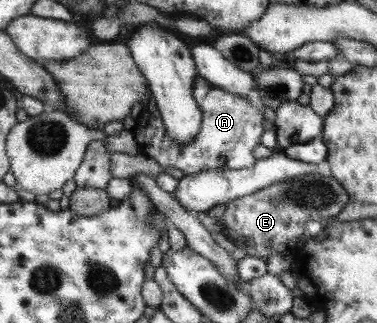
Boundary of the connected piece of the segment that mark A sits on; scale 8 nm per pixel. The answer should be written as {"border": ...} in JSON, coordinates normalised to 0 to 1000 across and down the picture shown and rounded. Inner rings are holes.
{"border":[[[523,232],[515,254],[515,303],[538,341],[538,393],[509,446],[467,446],[440,409],[416,316],[393,294],[382,337],[361,368],[347,409],[358,421],[374,480],[411,495],[427,517],[469,520],[491,542],[517,542],[560,526],[639,526],[676,505],[671,458],[684,455],[698,415],[698,353],[671,334],[650,300],[576,272],[560,251]]]}

